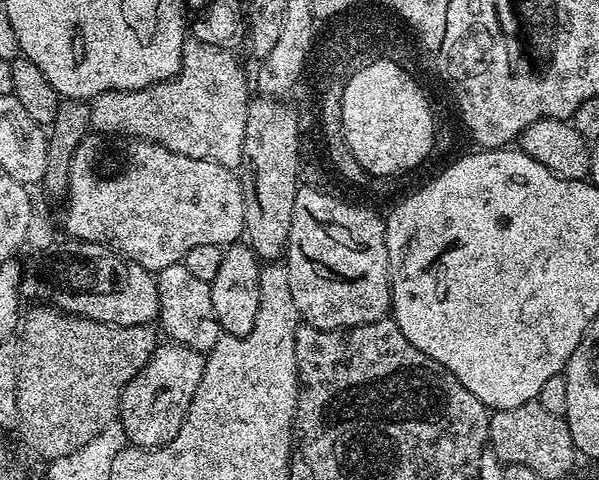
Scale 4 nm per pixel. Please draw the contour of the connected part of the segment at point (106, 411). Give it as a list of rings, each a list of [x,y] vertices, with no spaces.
[[[41,303],[24,314],[19,329],[17,363],[17,398],[19,399],[19,434],[22,442],[36,447],[47,462],[71,455],[83,443],[97,437],[103,427],[115,421],[119,413],[121,393],[129,380],[143,369],[157,350],[159,333],[152,324],[108,325],[95,319],[65,313],[49,303]]]

